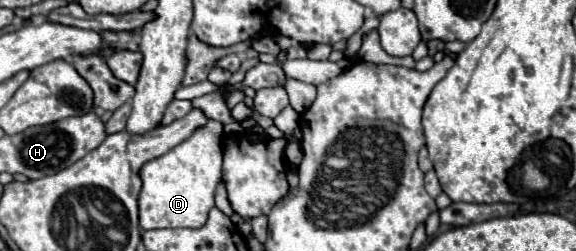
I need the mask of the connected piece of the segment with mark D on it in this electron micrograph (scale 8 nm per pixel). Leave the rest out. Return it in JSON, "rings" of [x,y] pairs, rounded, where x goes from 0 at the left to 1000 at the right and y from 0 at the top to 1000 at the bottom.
{"rings":[[[363,482],[342,514],[325,562],[293,594],[286,618],[259,641],[245,673],[248,753],[241,777],[245,912],[283,904],[352,904],[370,809],[370,769],[384,721],[387,490]]]}

